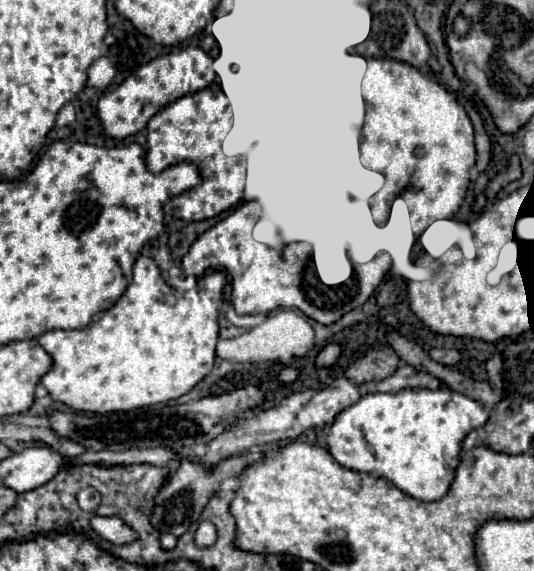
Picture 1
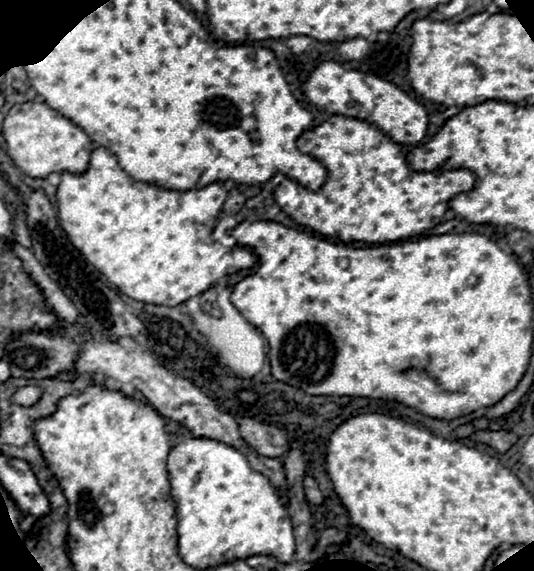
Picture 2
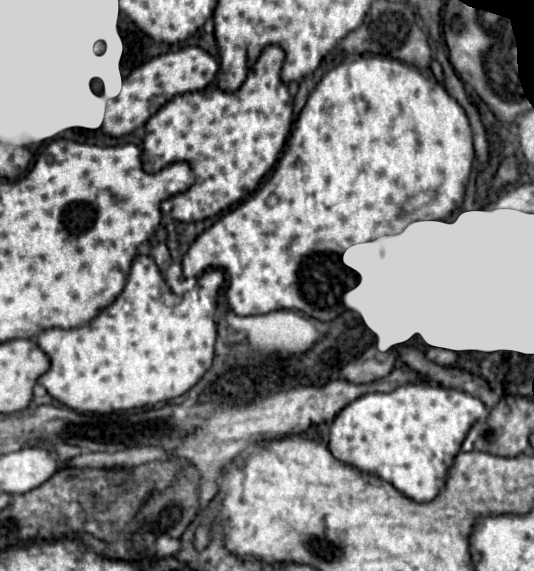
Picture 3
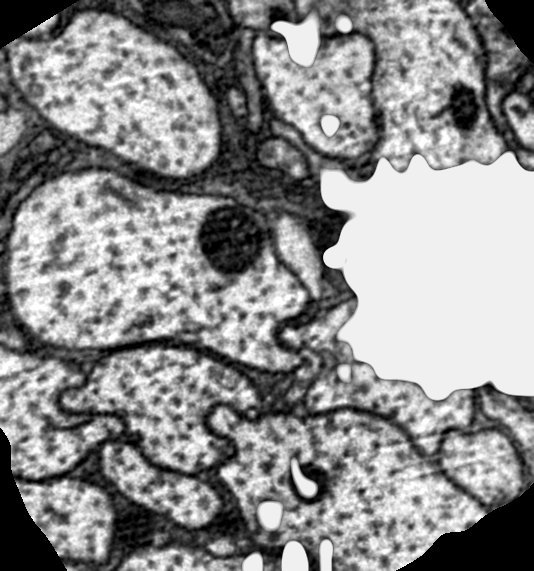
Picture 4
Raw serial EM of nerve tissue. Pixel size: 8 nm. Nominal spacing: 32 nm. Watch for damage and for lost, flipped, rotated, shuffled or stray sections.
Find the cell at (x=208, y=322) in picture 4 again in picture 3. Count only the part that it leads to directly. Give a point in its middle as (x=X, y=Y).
(x=381, y=152)

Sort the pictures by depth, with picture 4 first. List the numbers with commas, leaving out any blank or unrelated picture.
4, 3, 2, 1

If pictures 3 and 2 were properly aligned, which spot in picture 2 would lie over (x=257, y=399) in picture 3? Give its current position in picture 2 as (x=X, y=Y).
(x=171, y=362)

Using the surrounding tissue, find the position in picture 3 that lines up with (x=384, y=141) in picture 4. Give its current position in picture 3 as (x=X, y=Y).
(x=329, y=461)

